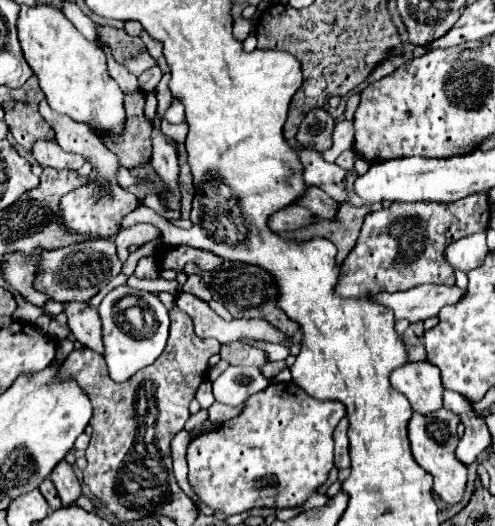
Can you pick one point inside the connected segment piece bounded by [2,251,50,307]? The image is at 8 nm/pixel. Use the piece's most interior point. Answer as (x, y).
(19, 271)

